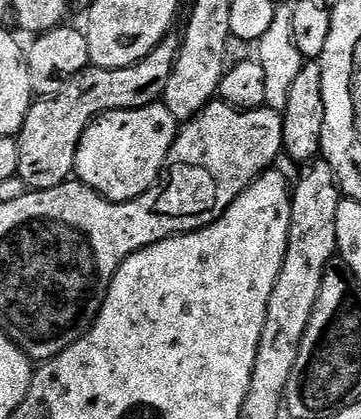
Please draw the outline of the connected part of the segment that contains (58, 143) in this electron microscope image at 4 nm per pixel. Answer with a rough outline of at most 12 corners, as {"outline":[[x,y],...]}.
{"outline":[[178,33],[125,68],[90,65],[32,101],[17,135],[28,191],[74,175],[89,124],[156,105]]}

